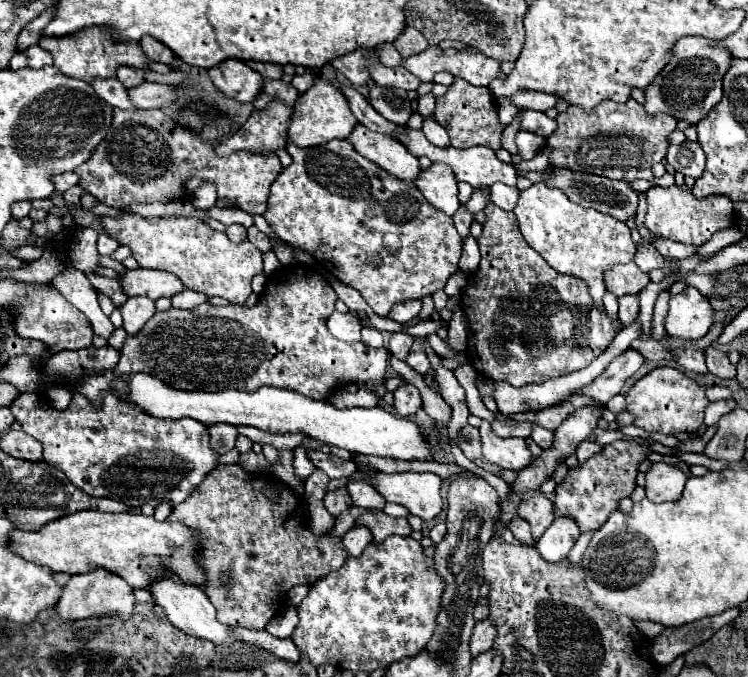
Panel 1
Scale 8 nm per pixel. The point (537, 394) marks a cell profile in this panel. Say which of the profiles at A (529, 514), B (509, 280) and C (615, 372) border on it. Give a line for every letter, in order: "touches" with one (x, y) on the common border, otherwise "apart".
A: apart
B: touches (554, 377)
C: touches (592, 381)

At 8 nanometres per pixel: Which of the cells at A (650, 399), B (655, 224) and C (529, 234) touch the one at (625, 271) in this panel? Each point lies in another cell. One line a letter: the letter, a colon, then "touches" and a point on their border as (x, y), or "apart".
A: apart
B: apart
C: touches (610, 269)

